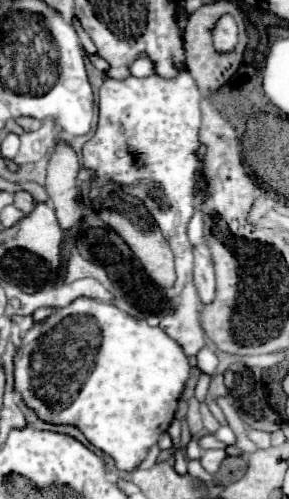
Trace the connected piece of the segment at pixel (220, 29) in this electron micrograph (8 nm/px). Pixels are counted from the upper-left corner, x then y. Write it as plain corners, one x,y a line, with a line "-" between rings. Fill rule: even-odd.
223,16
213,28
213,44
219,52
229,52
237,44
237,24
233,16

